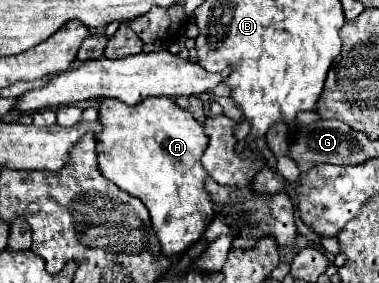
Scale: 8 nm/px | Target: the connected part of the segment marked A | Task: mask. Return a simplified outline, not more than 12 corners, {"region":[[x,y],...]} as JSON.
{"region":[[168,97],[100,99],[100,173],[162,253],[214,217],[202,125]]}

